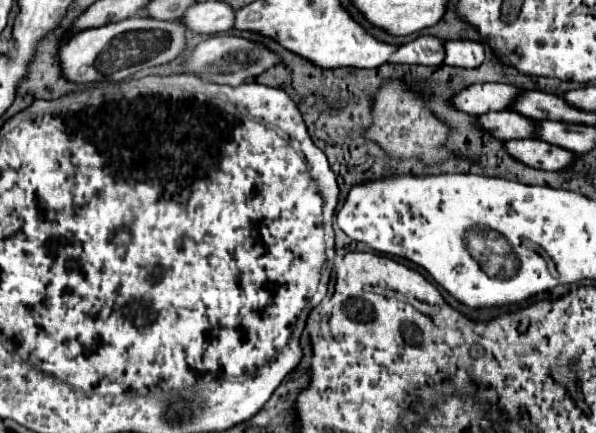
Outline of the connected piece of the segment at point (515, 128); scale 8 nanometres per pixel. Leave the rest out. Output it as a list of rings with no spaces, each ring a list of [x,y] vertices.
[[[498,111],[498,113],[486,113],[478,117],[478,123],[486,127],[494,137],[502,141],[510,139],[534,139],[538,137],[538,121],[526,119],[520,113],[514,111]]]

